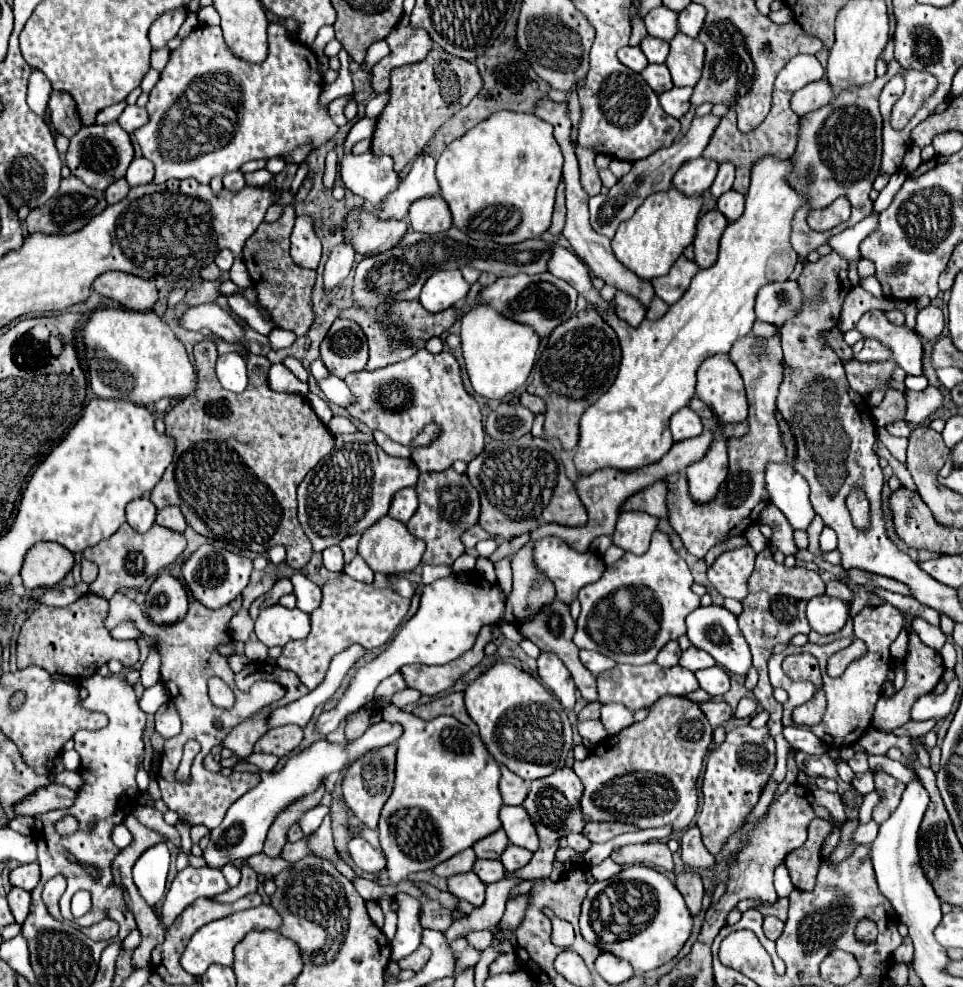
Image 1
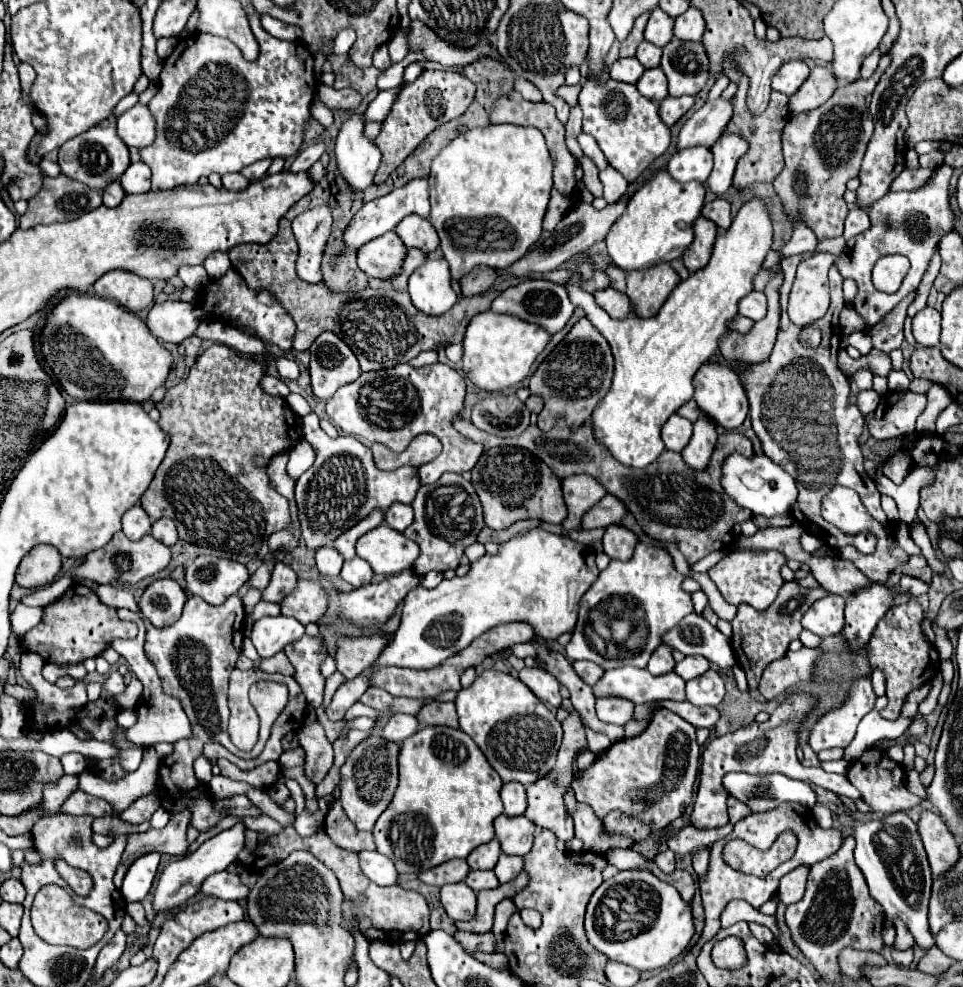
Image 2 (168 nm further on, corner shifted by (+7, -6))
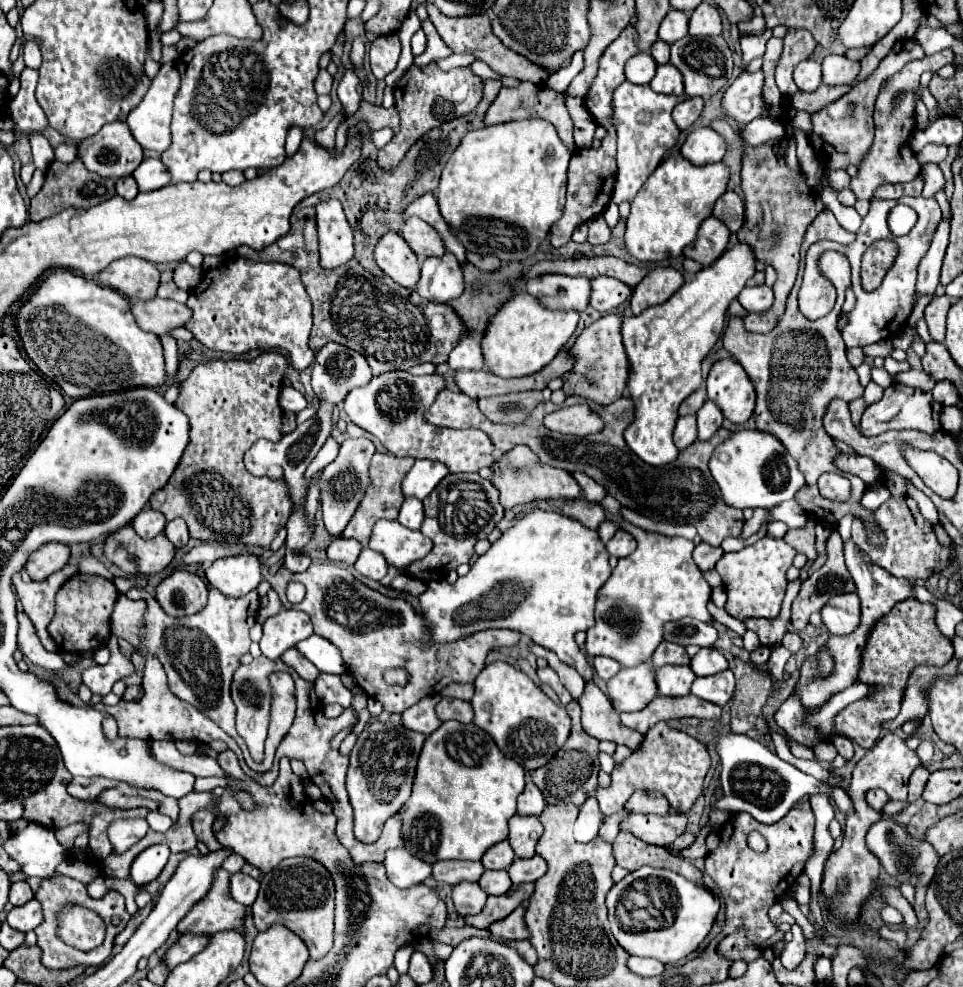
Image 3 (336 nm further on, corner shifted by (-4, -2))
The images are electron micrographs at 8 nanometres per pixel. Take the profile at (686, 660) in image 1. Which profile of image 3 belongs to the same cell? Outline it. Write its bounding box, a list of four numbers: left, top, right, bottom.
[690,648,728,676]

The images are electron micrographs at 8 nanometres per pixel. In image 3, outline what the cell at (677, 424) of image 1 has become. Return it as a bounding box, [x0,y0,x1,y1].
[674,416,698,450]

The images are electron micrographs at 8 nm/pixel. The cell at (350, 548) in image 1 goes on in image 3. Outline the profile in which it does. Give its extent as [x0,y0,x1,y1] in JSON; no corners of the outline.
[342,452,414,546]

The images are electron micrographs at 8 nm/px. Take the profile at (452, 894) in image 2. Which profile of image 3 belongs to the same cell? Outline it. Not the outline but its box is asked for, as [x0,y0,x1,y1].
[452,882,488,916]

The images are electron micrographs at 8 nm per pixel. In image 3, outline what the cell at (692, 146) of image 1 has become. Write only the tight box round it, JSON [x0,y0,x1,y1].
[722,69,764,124]

